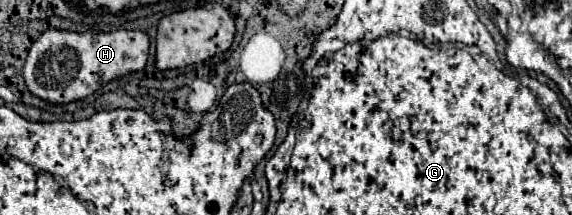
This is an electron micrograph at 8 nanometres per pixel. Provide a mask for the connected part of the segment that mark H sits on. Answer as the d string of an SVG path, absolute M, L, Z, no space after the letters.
M47 30L33 42L25 60L23 76L27 90L51 104L69 104L83 100L99 90L99 86L123 78L129 72L143 70L149 56L149 36L137 30L113 30L105 34L77 34Z

